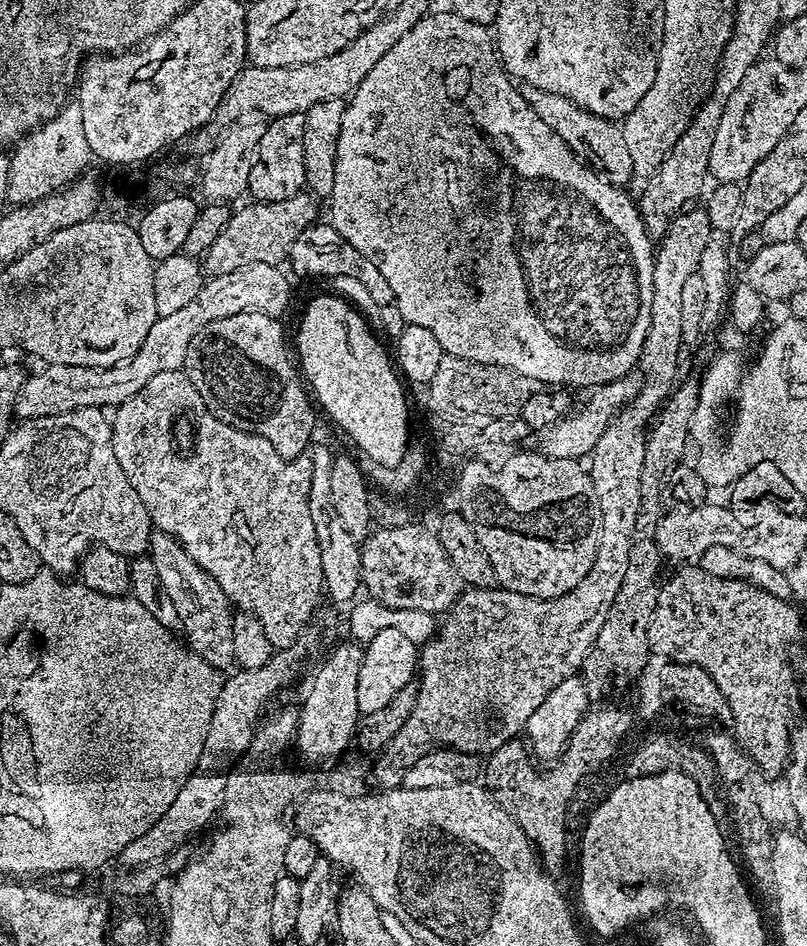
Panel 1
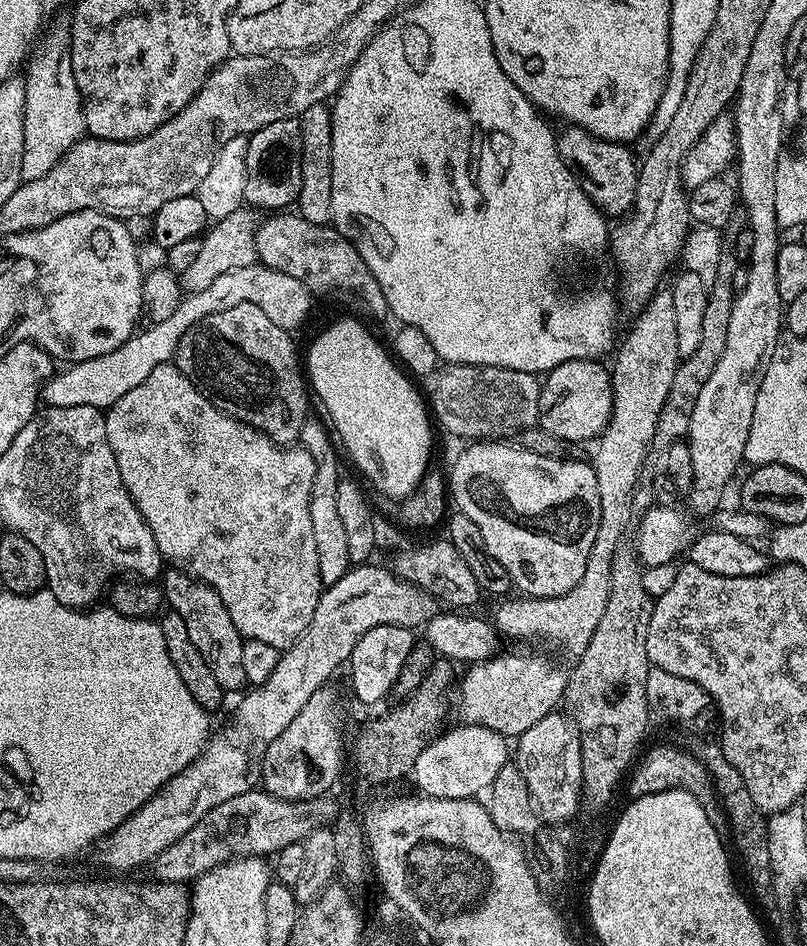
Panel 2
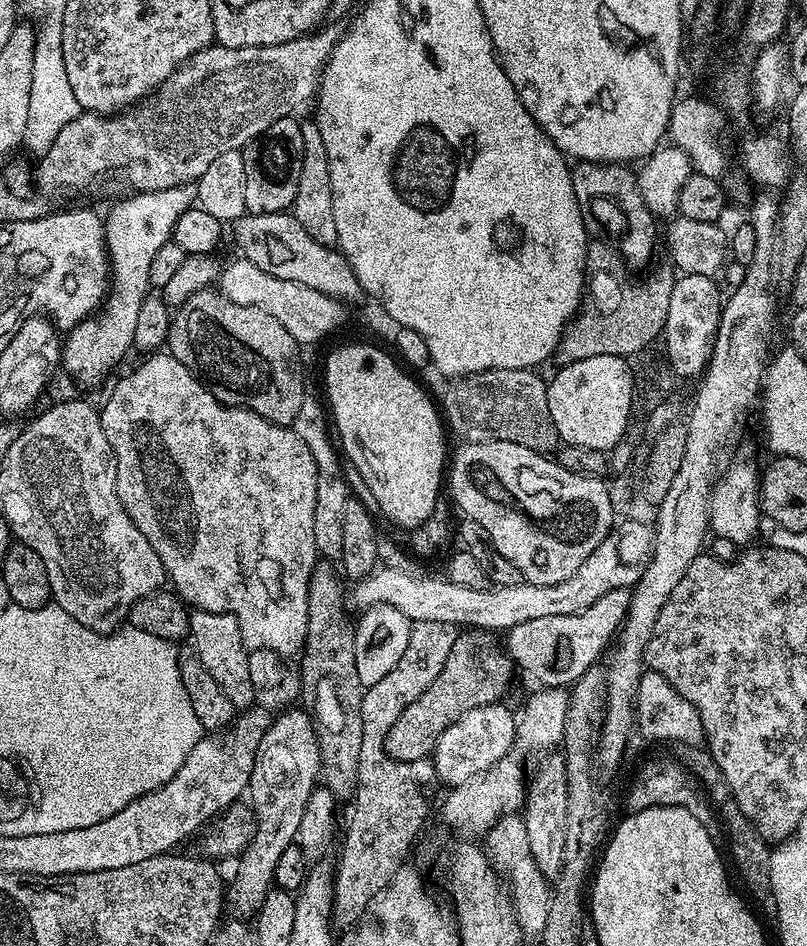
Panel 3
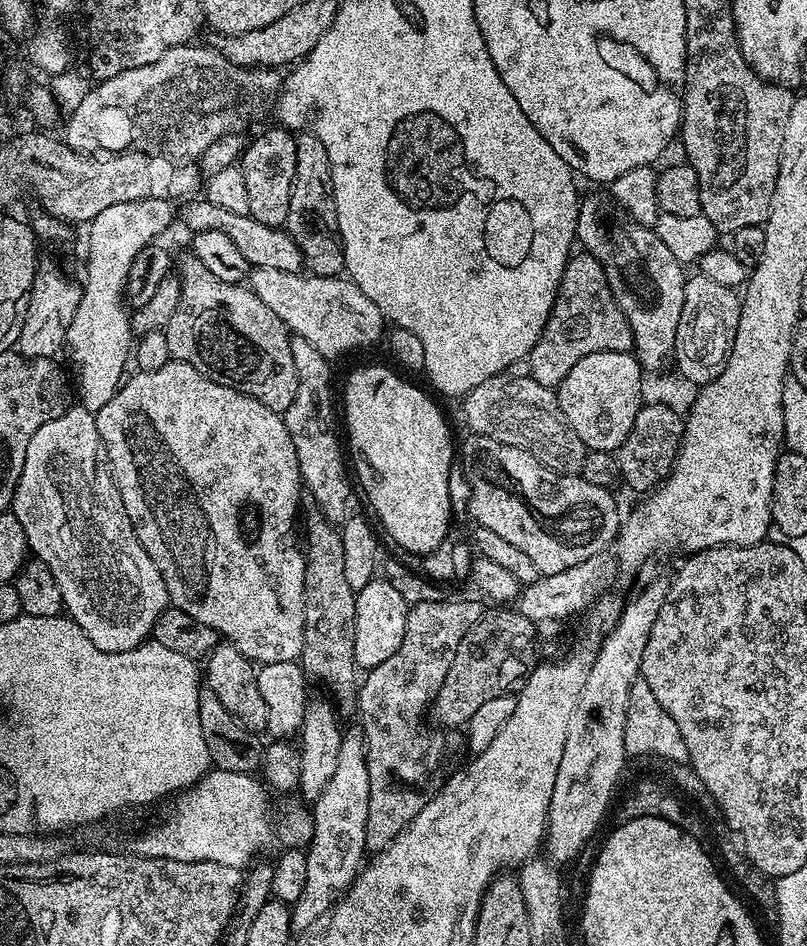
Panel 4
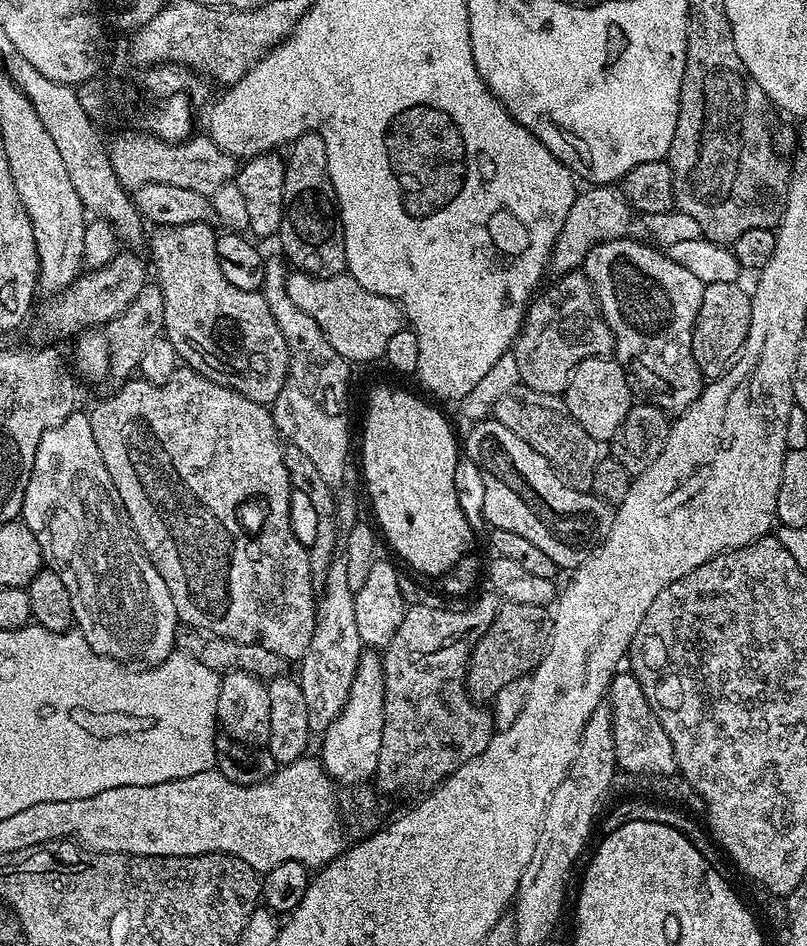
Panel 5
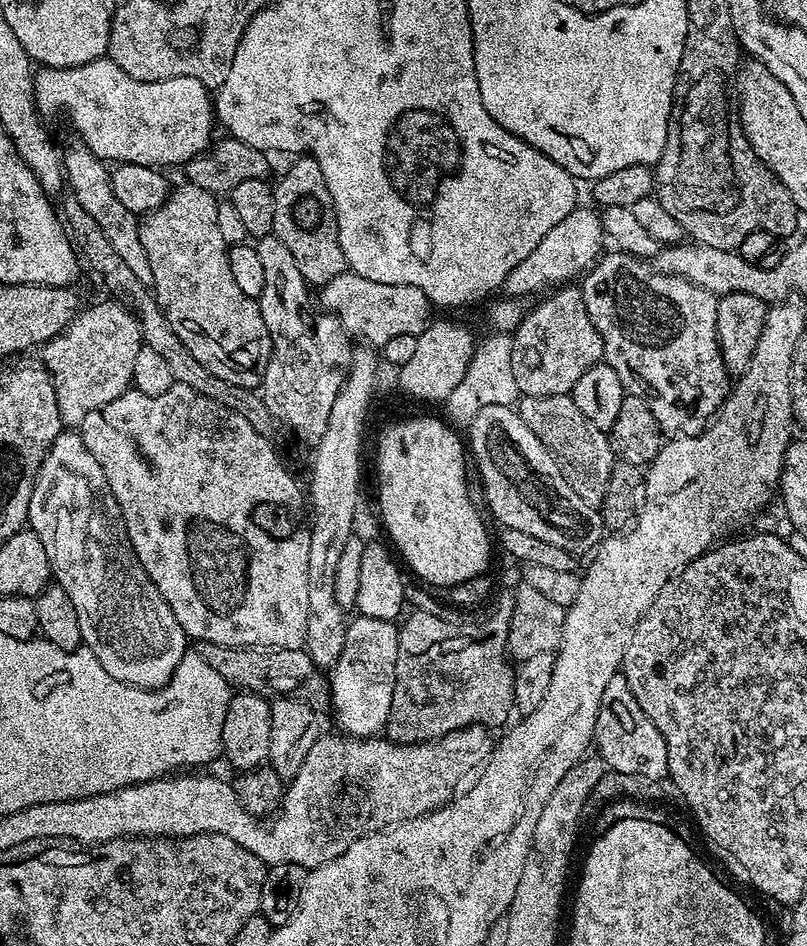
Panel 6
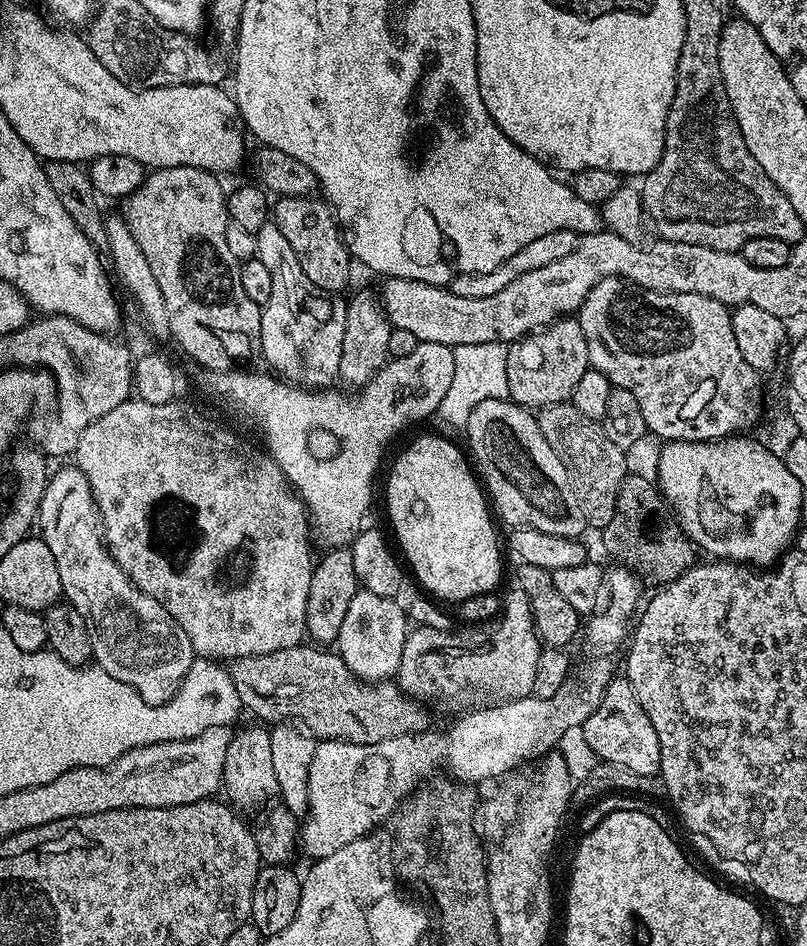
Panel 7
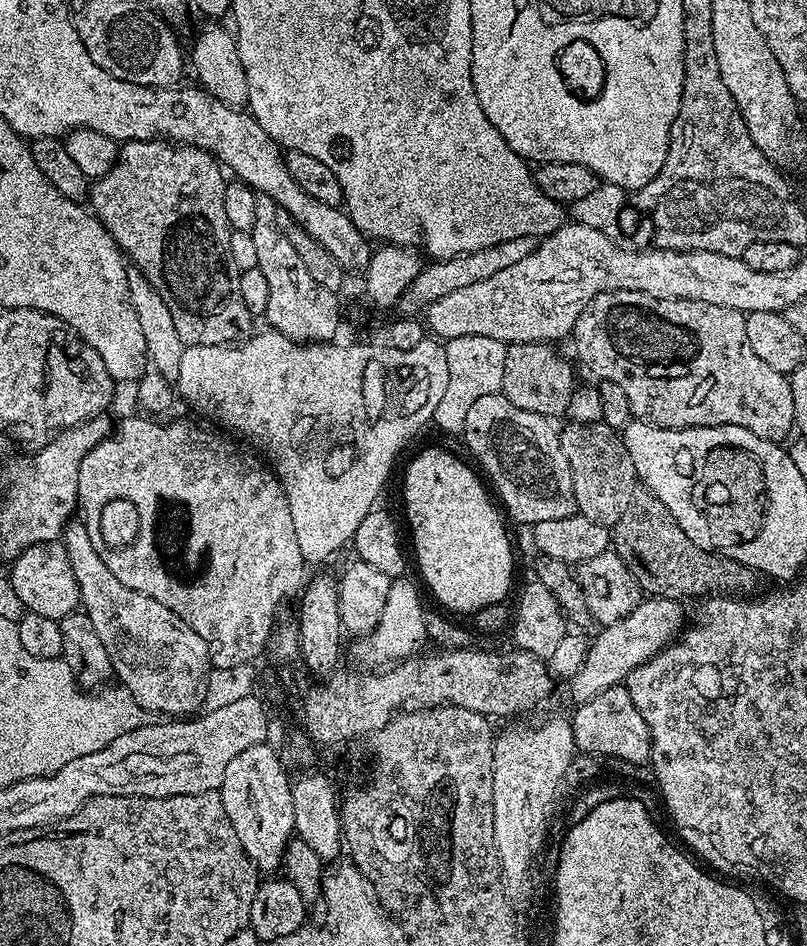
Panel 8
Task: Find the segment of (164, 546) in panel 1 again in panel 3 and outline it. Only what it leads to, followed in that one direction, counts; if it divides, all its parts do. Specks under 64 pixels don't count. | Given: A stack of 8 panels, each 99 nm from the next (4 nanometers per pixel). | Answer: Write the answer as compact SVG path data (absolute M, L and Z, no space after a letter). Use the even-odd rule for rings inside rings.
M193 611L188 617L188 636L194 641L198 658L202 658L202 666L210 670L214 682L222 686L226 698L237 710L247 710L256 704L254 685L250 680L248 655L250 649L244 645L242 630L238 630L238 618L225 612Z

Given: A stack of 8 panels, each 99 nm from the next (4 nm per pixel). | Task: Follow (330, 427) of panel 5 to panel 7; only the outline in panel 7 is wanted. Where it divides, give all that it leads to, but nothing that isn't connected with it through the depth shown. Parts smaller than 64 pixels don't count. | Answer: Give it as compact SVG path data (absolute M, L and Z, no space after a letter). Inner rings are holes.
M275 222L263 224L256 234L255 259L266 265L270 270L271 293L270 302L262 306L260 321L262 322L262 334L260 335L260 352L269 369L275 375L285 379L289 384L299 384L301 388L313 390L324 390L328 384L334 381L340 374L340 363L342 362L342 334L346 334L346 314L348 305L339 295L322 290L306 278L302 265L298 258L294 258L294 250L290 250L290 242L278 230Z

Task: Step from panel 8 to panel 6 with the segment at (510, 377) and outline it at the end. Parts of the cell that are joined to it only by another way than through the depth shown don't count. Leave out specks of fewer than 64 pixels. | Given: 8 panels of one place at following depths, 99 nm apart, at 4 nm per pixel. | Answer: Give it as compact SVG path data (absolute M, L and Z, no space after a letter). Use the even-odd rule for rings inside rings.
M560 286L549 291L545 300L540 300L532 309L525 311L520 318L516 331L511 333L513 342L514 379L520 396L566 396L572 387L586 374L586 370L604 359L602 338L598 330L594 330L594 322L590 322L590 314L586 314L586 302L582 298L579 287Z

